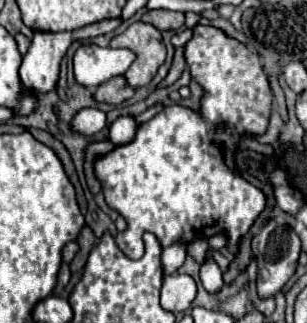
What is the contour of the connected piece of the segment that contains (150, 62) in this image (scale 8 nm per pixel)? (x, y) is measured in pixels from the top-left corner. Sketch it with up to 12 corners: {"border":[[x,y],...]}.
{"border":[[132,23],[110,41],[136,53],[124,73],[134,89],[148,85],[166,59],[160,31]]}

